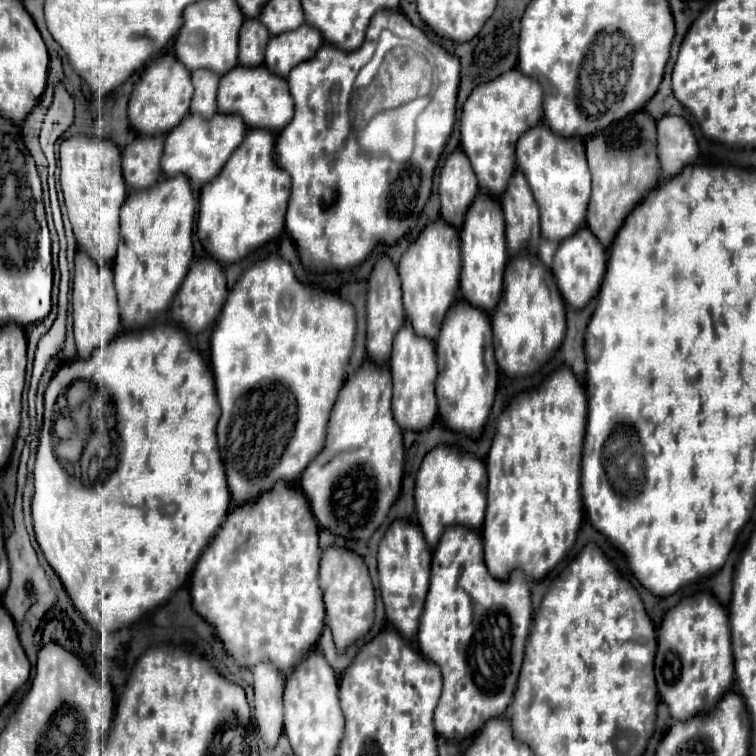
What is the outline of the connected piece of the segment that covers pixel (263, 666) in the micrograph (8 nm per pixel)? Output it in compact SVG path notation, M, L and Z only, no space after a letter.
M260 662L254 670L254 722L262 742L274 748L282 734L284 678L272 664Z

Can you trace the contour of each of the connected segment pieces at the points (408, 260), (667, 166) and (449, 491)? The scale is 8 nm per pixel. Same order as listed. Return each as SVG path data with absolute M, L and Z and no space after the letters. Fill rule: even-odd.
M444 220L430 222L414 244L402 254L398 274L402 280L402 302L406 320L418 336L436 340L444 316L458 298L460 286L460 236L456 228L444 224Z
M664 116L658 128L658 160L664 178L682 172L684 166L694 164L698 158L698 144L690 124L680 116Z
M436 446L426 454L416 476L414 498L420 530L432 550L436 548L444 528L448 526L466 526L470 530L482 528L486 512L486 486L488 476L482 460L448 446Z

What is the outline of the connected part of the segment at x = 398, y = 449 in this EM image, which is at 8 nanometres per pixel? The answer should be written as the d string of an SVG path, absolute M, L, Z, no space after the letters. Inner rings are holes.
M364 362L364 366L342 386L338 400L330 414L328 440L324 452L308 464L304 476L300 478L300 490L304 492L314 518L322 530L328 530L336 536L342 536L346 542L370 540L370 536L382 526L392 504L396 502L404 476L404 440L402 430L392 416L392 378L388 364L376 366Z

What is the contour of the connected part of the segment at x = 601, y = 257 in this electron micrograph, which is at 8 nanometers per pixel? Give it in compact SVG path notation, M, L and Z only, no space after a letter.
M580 228L576 236L570 236L564 240L564 244L558 246L558 252L552 262L552 274L556 280L556 286L564 298L564 302L576 310L582 310L600 290L602 278L606 272L606 252L602 244L588 232L588 228Z

